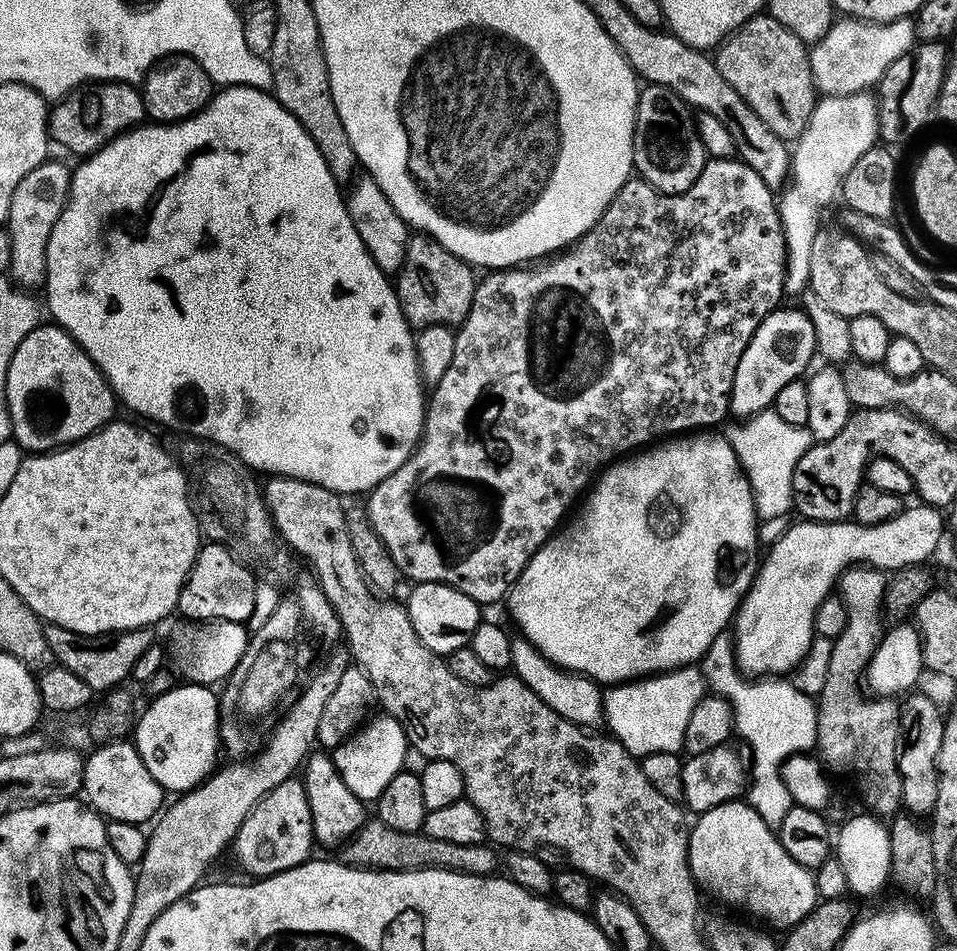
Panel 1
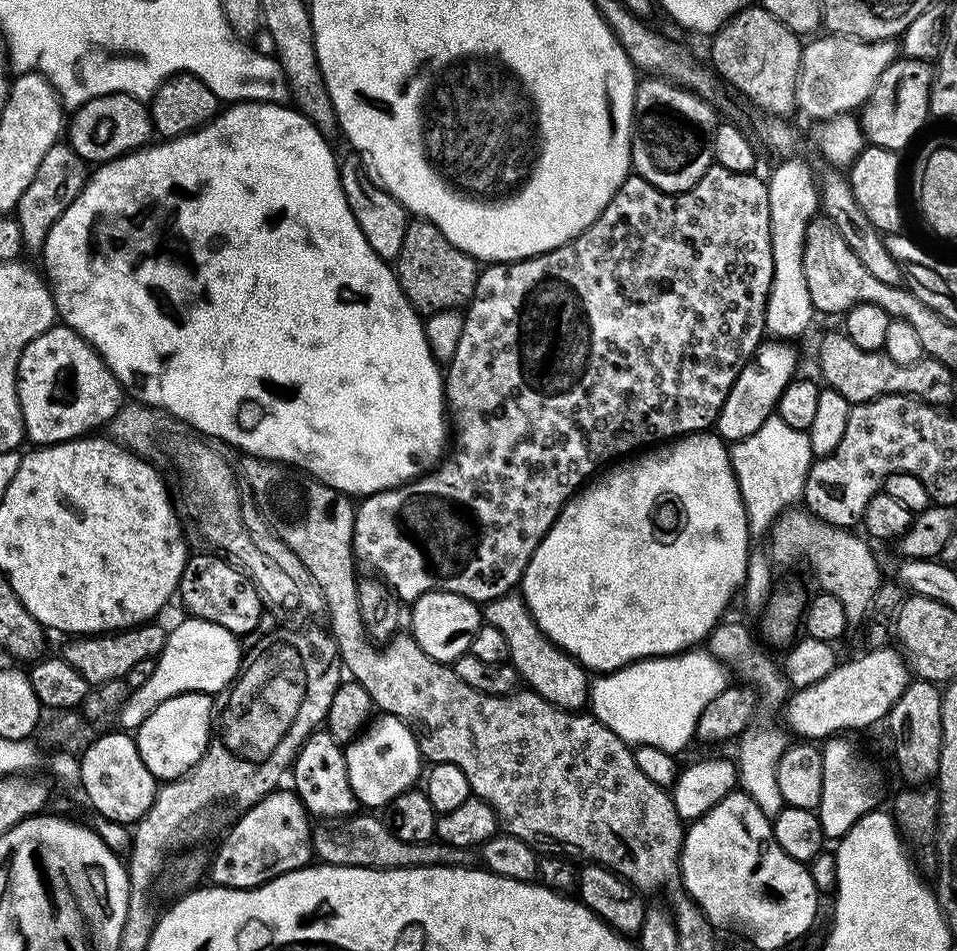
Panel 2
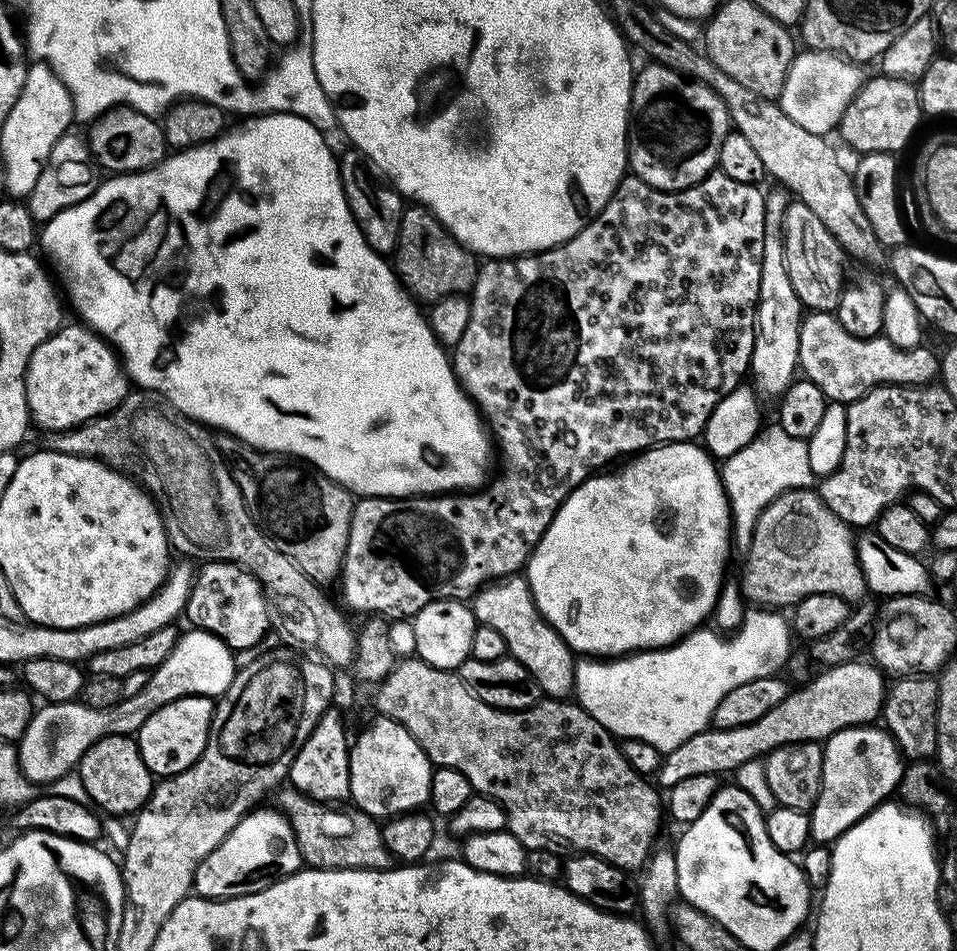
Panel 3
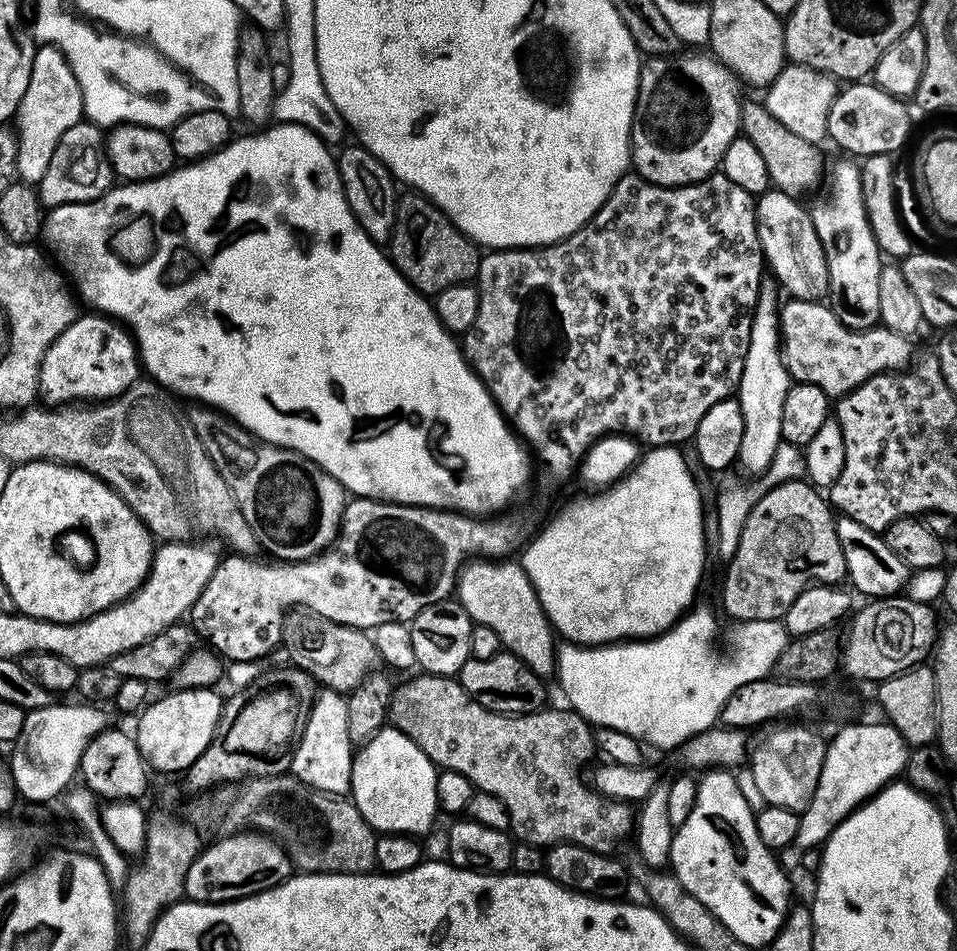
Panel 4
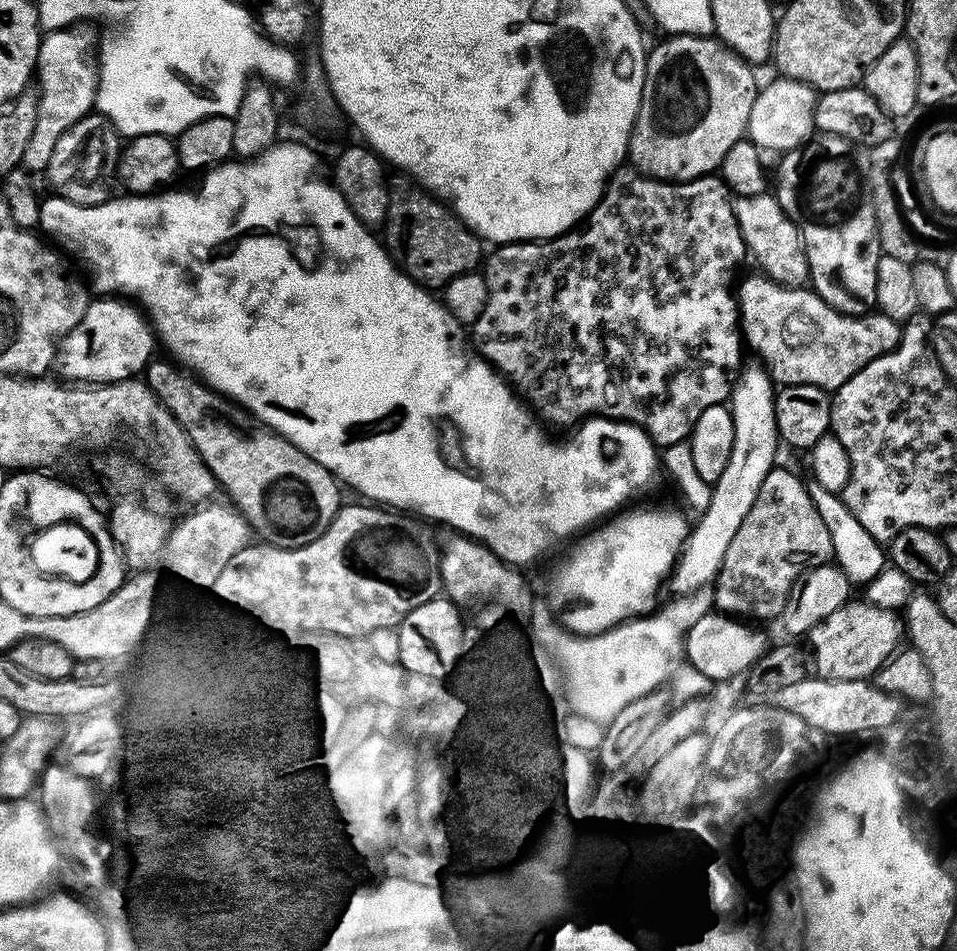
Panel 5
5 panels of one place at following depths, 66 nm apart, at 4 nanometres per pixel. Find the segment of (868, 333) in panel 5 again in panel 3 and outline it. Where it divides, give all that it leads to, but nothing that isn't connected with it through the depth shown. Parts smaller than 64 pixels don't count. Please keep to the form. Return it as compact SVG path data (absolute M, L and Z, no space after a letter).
M809 311L800 324L800 341L796 356L800 359L803 379L814 382L824 397L845 406L862 398L881 384L910 384L928 386L940 375L940 356L932 348L899 348L889 340L881 339L876 348L875 339L867 340L850 334L832 312Z

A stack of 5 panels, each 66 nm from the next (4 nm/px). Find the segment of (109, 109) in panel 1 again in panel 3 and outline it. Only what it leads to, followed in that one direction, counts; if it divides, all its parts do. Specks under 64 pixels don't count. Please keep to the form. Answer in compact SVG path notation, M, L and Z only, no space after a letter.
M111 108L91 121L89 128L92 129L86 132L86 139L92 151L92 158L108 174L141 172L163 162L170 152L164 137L163 123L157 117L147 116L133 108Z

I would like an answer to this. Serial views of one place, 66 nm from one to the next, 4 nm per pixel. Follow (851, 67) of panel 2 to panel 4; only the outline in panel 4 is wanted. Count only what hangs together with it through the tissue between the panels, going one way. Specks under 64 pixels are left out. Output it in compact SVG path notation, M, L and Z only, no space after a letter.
M789 63L778 74L773 84L767 85L768 100L766 107L786 130L794 130L798 138L806 138L806 142L814 145L821 143L828 135L828 115L830 106L836 100L838 84L827 72L819 72L804 64Z

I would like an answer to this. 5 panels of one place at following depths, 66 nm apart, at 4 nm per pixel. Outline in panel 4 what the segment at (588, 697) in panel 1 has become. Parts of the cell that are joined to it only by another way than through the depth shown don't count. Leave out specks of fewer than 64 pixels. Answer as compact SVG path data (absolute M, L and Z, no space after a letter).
M512 562L469 563L458 577L455 595L473 625L484 625L496 631L507 651L526 662L526 666L530 666L537 676L547 678L557 671L557 633L540 605L538 594L524 572L523 563L508 563Z

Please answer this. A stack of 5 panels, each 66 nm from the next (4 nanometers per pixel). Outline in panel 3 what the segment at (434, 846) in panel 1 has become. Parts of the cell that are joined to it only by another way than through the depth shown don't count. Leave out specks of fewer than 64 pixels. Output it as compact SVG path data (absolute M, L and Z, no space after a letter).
M284 786L275 793L275 807L288 817L290 826L294 830L294 838L298 842L301 861L310 868L325 868L326 870L387 870L393 867L394 857L383 844L381 825L367 813L352 806L347 812L344 806L329 806L318 800L312 800L302 794L297 788Z

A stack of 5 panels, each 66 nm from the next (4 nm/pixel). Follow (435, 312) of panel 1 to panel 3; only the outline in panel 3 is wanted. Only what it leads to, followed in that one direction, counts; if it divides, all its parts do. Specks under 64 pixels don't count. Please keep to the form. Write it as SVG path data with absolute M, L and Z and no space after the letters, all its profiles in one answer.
M408 206L405 207L400 223L394 271L409 296L431 306L447 296L471 293L472 287L476 285L478 260L444 229L442 222L438 222L430 209Z

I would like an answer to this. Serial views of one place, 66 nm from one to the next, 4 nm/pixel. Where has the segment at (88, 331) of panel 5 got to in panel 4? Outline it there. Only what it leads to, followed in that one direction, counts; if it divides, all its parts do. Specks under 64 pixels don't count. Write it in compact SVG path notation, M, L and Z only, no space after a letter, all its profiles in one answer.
M103 314L77 315L40 359L38 387L48 406L72 406L77 402L103 402L121 396L142 376L136 342L125 325Z

